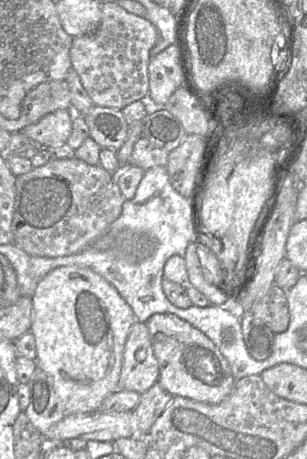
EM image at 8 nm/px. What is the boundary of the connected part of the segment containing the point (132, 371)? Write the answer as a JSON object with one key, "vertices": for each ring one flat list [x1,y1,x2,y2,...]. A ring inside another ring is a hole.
{"vertices":[[135,322,125,343,119,388,143,394,159,377,159,366,154,355,146,323]]}

